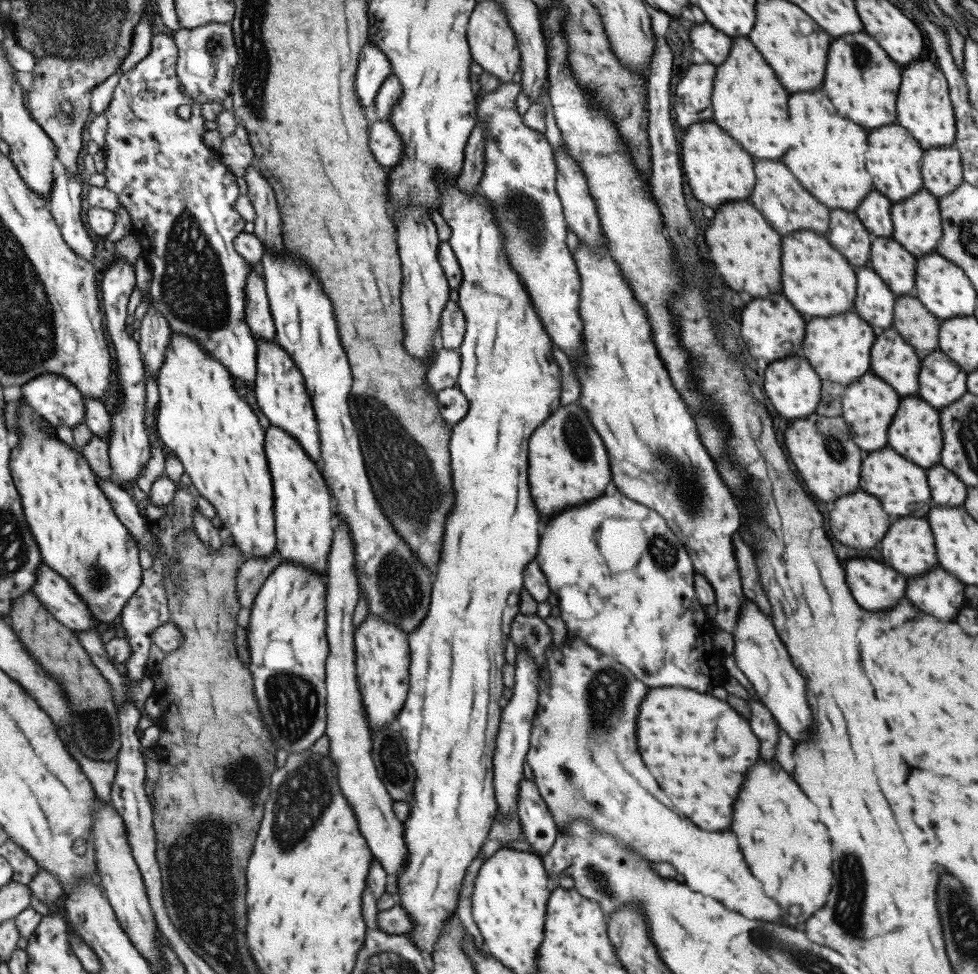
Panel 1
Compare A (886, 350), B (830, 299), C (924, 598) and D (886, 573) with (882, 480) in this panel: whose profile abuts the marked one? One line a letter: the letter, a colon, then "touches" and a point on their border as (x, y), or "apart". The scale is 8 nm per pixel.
A: apart
B: apart
C: apart
D: apart

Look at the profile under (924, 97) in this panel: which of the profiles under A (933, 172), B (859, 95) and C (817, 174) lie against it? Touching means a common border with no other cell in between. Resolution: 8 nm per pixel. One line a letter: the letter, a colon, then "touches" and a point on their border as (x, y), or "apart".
A: touches (937, 146)
B: touches (896, 94)
C: apart

